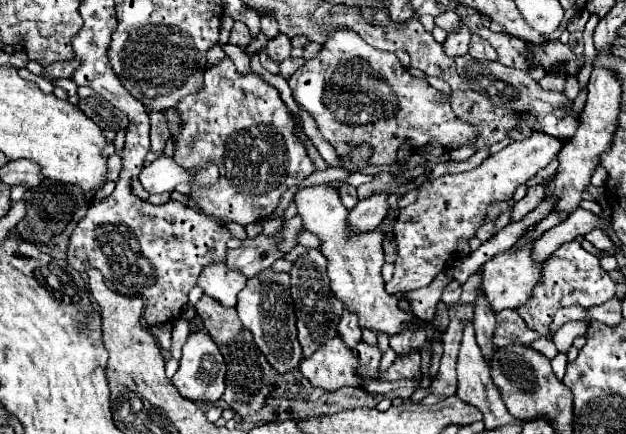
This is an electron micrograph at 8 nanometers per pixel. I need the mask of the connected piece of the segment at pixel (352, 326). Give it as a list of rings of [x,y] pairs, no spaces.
[[[344,311],[342,321],[340,321],[340,325],[338,325],[338,333],[340,333],[342,341],[344,341],[350,349],[354,349],[354,347],[358,345],[358,341],[362,339],[362,331],[360,331],[360,327],[358,327],[358,321],[356,321],[356,315],[354,315],[354,313]]]

